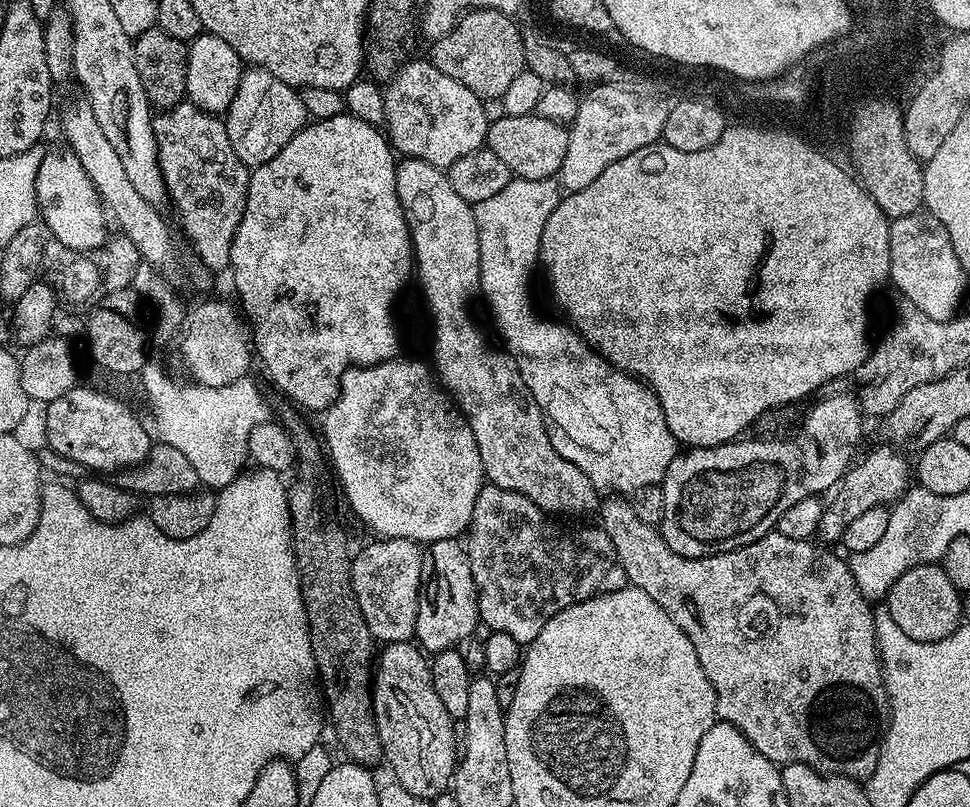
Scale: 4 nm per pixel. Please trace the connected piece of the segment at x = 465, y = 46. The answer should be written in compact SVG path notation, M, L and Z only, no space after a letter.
M474 10L463 18L442 38L431 41L430 59L432 65L443 74L450 74L454 82L462 82L481 100L498 98L506 94L510 82L525 71L524 37L522 28L515 24L513 17L498 10Z

